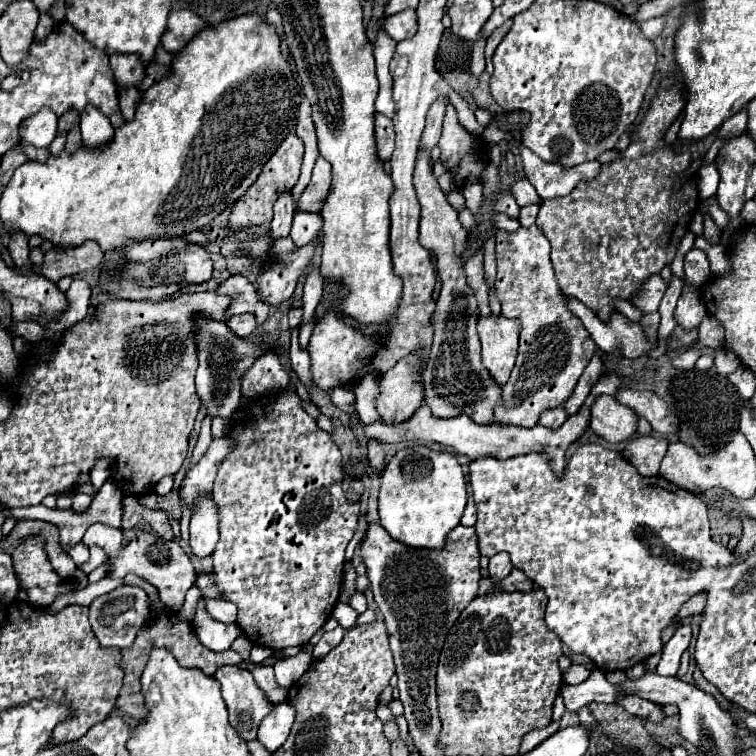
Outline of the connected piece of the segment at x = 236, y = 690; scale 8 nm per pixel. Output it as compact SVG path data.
M219 666L215 678L223 686L223 700L229 708L229 722L241 738L257 738L261 720L273 710L273 702L257 686L253 674L239 666Z

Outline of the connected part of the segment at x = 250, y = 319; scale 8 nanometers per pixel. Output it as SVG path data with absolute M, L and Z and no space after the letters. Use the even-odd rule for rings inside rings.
M237 314L227 320L227 326L241 338L251 336L257 330L257 320L253 314Z

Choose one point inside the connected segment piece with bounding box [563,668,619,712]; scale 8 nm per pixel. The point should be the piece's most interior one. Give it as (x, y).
(596, 688)

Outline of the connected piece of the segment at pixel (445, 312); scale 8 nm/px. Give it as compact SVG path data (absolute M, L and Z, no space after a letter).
M419 152L413 178L419 204L421 204L421 224L419 242L433 252L437 262L437 272L441 278L441 292L437 298L437 308L433 314L433 344L429 350L429 360L423 372L425 380L425 404L437 418L453 418L467 414L477 424L493 424L493 408L501 404L501 384L493 380L481 362L481 342L475 330L477 322L477 300L475 292L467 284L465 276L465 252L467 252L467 230L459 222L459 214L447 202L443 190L433 178L431 154Z

